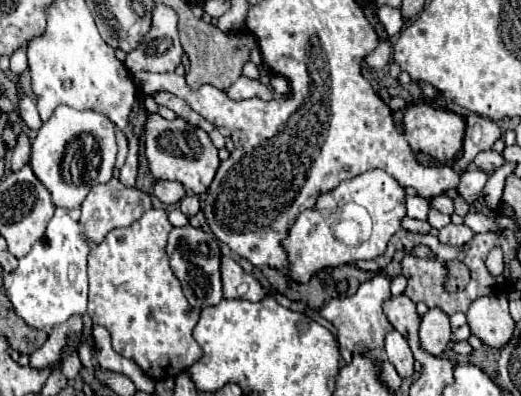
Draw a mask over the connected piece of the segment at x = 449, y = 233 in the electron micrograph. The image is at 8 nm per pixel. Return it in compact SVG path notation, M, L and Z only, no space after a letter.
M447 224L443 230L439 230L439 240L441 244L451 244L451 246L463 246L473 238L473 230L465 224L457 226L457 224Z

